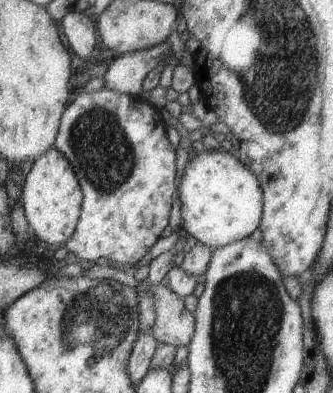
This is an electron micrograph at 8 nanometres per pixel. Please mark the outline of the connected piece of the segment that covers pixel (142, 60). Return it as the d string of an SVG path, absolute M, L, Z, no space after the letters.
M168 41L139 52L123 54L108 66L103 76L104 88L138 97L148 73L165 64L168 54L173 54Z

